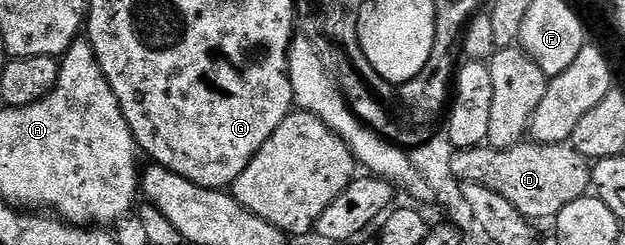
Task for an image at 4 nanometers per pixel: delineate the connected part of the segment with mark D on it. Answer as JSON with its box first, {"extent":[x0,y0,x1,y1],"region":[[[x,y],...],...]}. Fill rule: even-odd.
{"extent":[449,143,592,223],"region":[[[519,143],[507,149],[493,147],[460,149],[449,154],[450,173],[455,181],[482,184],[508,199],[509,203],[534,223],[541,217],[557,218],[568,203],[587,196],[592,189],[592,165],[569,144],[539,145]]]}

